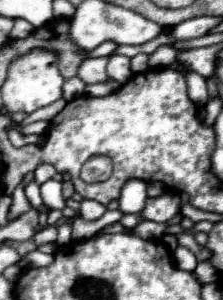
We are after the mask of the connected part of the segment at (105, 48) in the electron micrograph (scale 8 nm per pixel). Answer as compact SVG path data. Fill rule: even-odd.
M106 41L100 44L96 49L92 51L86 51L86 55L88 57L108 56L108 55L111 55L116 50L117 47L118 47L118 44L112 41Z

